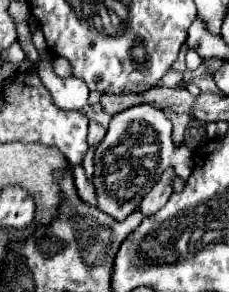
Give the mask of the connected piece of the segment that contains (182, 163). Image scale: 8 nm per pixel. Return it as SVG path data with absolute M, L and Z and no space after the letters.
M148 104L132 106L110 120L110 128L96 148L92 182L98 192L98 208L116 220L124 220L138 210L142 198L152 190L154 180L160 180L164 170L174 168L180 176L180 170L192 170L192 164L190 148L178 148L172 142L172 122L160 108Z

